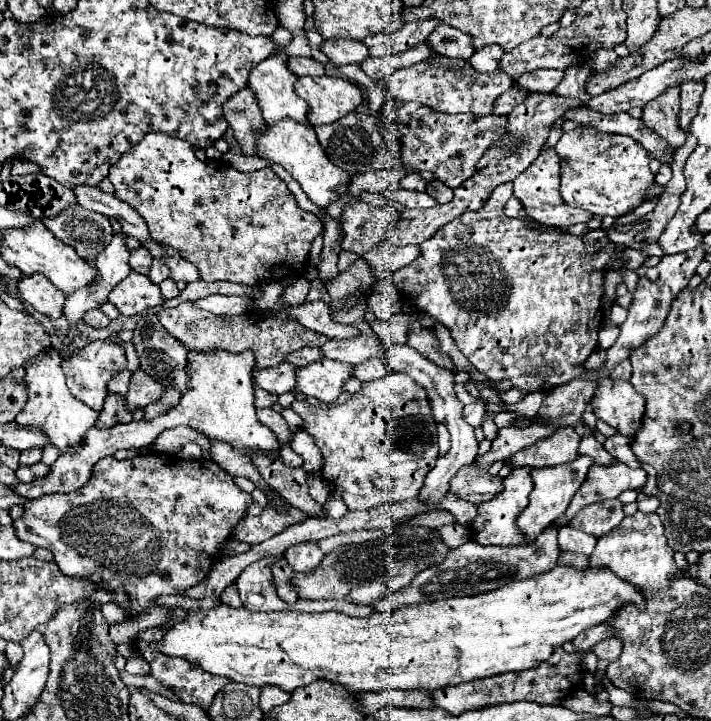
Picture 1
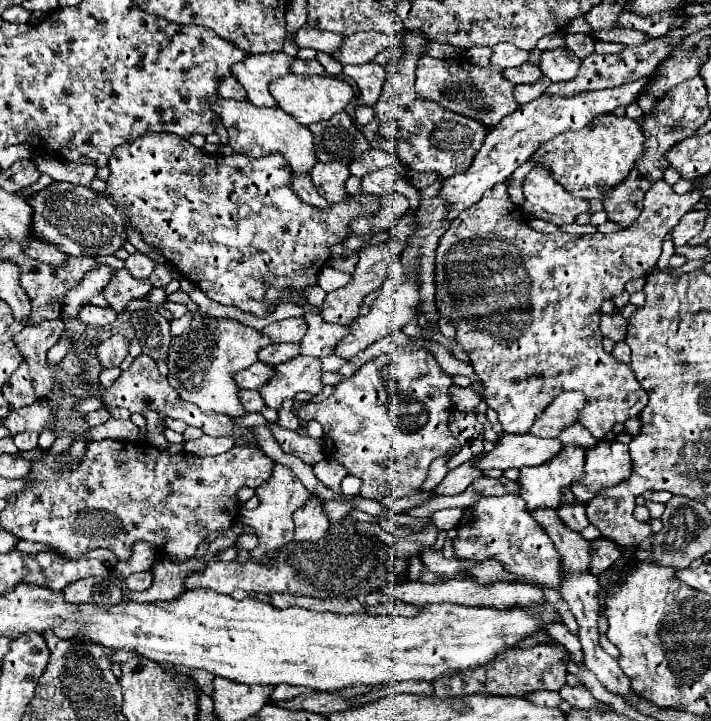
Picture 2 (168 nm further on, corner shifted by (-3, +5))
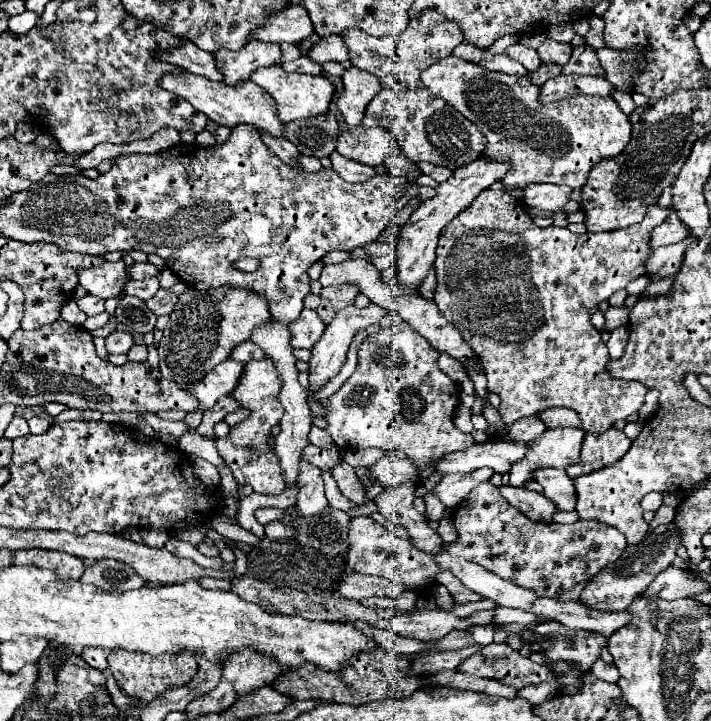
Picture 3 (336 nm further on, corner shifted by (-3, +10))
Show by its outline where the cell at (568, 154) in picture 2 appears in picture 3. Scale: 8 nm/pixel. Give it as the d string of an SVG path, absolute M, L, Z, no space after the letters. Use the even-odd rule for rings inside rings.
M456 56L426 68L422 82L432 94L478 126L488 140L482 156L512 162L512 168L500 180L504 190L518 190L538 182L582 188L596 162L618 156L630 142L630 120L612 98L570 96L556 104L540 104L540 88L530 84L528 76L490 72Z

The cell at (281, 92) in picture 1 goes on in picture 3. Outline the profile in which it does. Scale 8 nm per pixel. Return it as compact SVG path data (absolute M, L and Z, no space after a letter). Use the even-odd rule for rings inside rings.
M250 40L244 48L240 48L240 52L228 52L228 50L214 52L216 68L220 68L224 84L230 86L246 82L254 70L276 64L280 56L282 52L278 44L260 42L260 40Z

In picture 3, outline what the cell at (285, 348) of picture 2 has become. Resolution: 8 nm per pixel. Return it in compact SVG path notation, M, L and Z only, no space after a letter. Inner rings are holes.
M244 342L244 344L240 344L240 346L236 346L236 348L232 350L232 356L230 356L230 358L236 360L236 362L246 364L246 362L250 362L250 360L264 360L266 356L262 354L262 350L260 350L256 344Z

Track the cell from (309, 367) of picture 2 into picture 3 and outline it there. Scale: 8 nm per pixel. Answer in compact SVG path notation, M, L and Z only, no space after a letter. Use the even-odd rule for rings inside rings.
M252 360L244 364L244 372L240 376L240 384L230 392L230 396L246 410L250 410L250 416L242 420L236 426L230 426L230 432L226 438L216 438L216 448L222 460L228 464L228 468L234 474L234 480L238 484L248 484L258 494L280 494L286 488L286 480L282 476L280 460L270 444L270 430L276 426L282 418L282 404L278 402L280 392L280 378L276 372L276 366L272 360ZM244 448L252 448L252 452L244 452Z

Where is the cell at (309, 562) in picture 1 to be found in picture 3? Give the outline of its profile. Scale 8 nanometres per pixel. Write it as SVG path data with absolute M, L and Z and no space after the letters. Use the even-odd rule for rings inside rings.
M300 460L300 474L298 474L298 500L296 510L300 516L314 516L320 514L328 506L328 498L324 496L324 480L318 468Z

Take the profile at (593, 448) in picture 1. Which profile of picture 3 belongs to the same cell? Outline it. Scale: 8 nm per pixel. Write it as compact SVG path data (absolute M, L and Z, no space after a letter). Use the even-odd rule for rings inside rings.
M548 408L548 410L540 412L538 418L544 422L546 428L562 428L562 426L580 428L578 414L568 410L568 408Z

